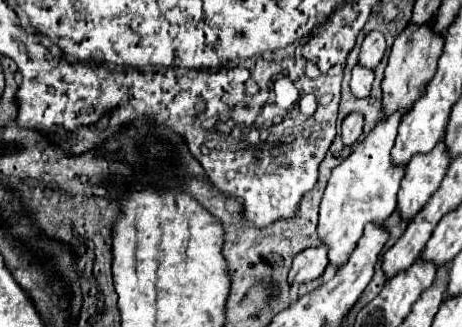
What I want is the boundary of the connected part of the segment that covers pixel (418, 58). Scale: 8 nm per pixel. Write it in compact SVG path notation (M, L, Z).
M431 24L425 26L407 26L397 38L389 54L389 64L385 68L385 78L381 82L383 90L383 116L391 116L393 112L405 114L417 98L421 98L421 92L425 92L425 84L433 78L433 72L437 68L437 60L443 50L443 36L435 34L431 30Z

